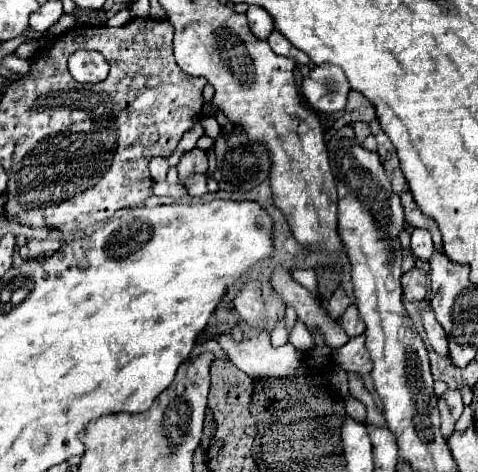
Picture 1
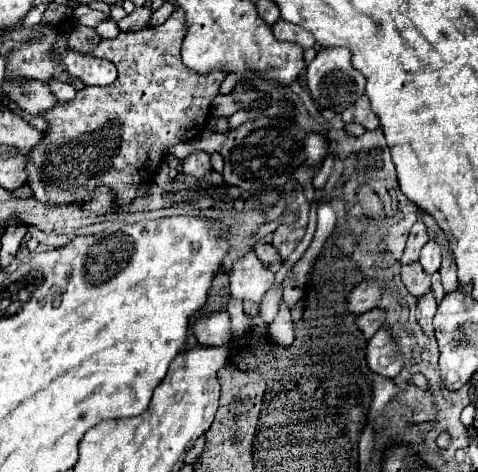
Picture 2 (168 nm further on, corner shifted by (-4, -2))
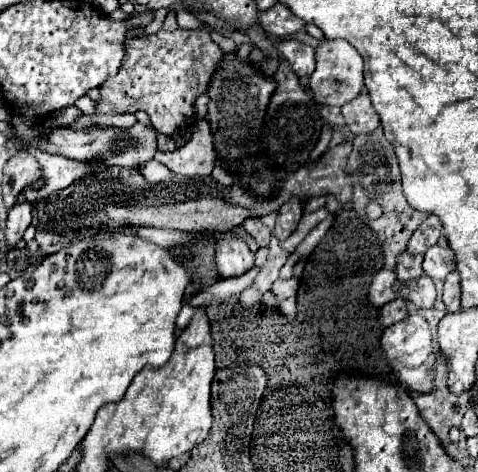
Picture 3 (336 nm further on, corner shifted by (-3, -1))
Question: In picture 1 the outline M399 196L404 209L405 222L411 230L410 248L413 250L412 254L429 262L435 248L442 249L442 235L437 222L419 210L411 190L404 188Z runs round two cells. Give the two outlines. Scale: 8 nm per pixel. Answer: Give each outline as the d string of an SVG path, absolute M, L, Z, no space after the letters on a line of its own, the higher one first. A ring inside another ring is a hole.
M404 188L399 196L401 204L403 205L407 227L409 227L409 229L420 227L430 231L434 247L442 249L442 235L435 219L425 215L419 210L419 206L415 203L415 198L408 188Z
M416 227L412 228L410 234L410 248L413 250L412 254L419 259L428 261L430 260L431 254L436 247L434 247L432 235L430 231L424 228Z

